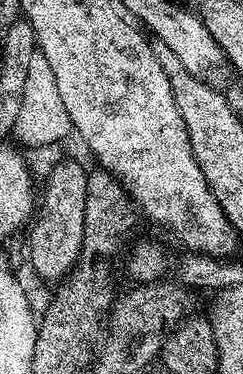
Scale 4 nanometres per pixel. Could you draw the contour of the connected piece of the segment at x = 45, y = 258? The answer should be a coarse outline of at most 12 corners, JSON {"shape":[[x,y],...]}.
{"shape":[[64,160],[31,221],[30,268],[60,280],[84,246],[88,172]]}

